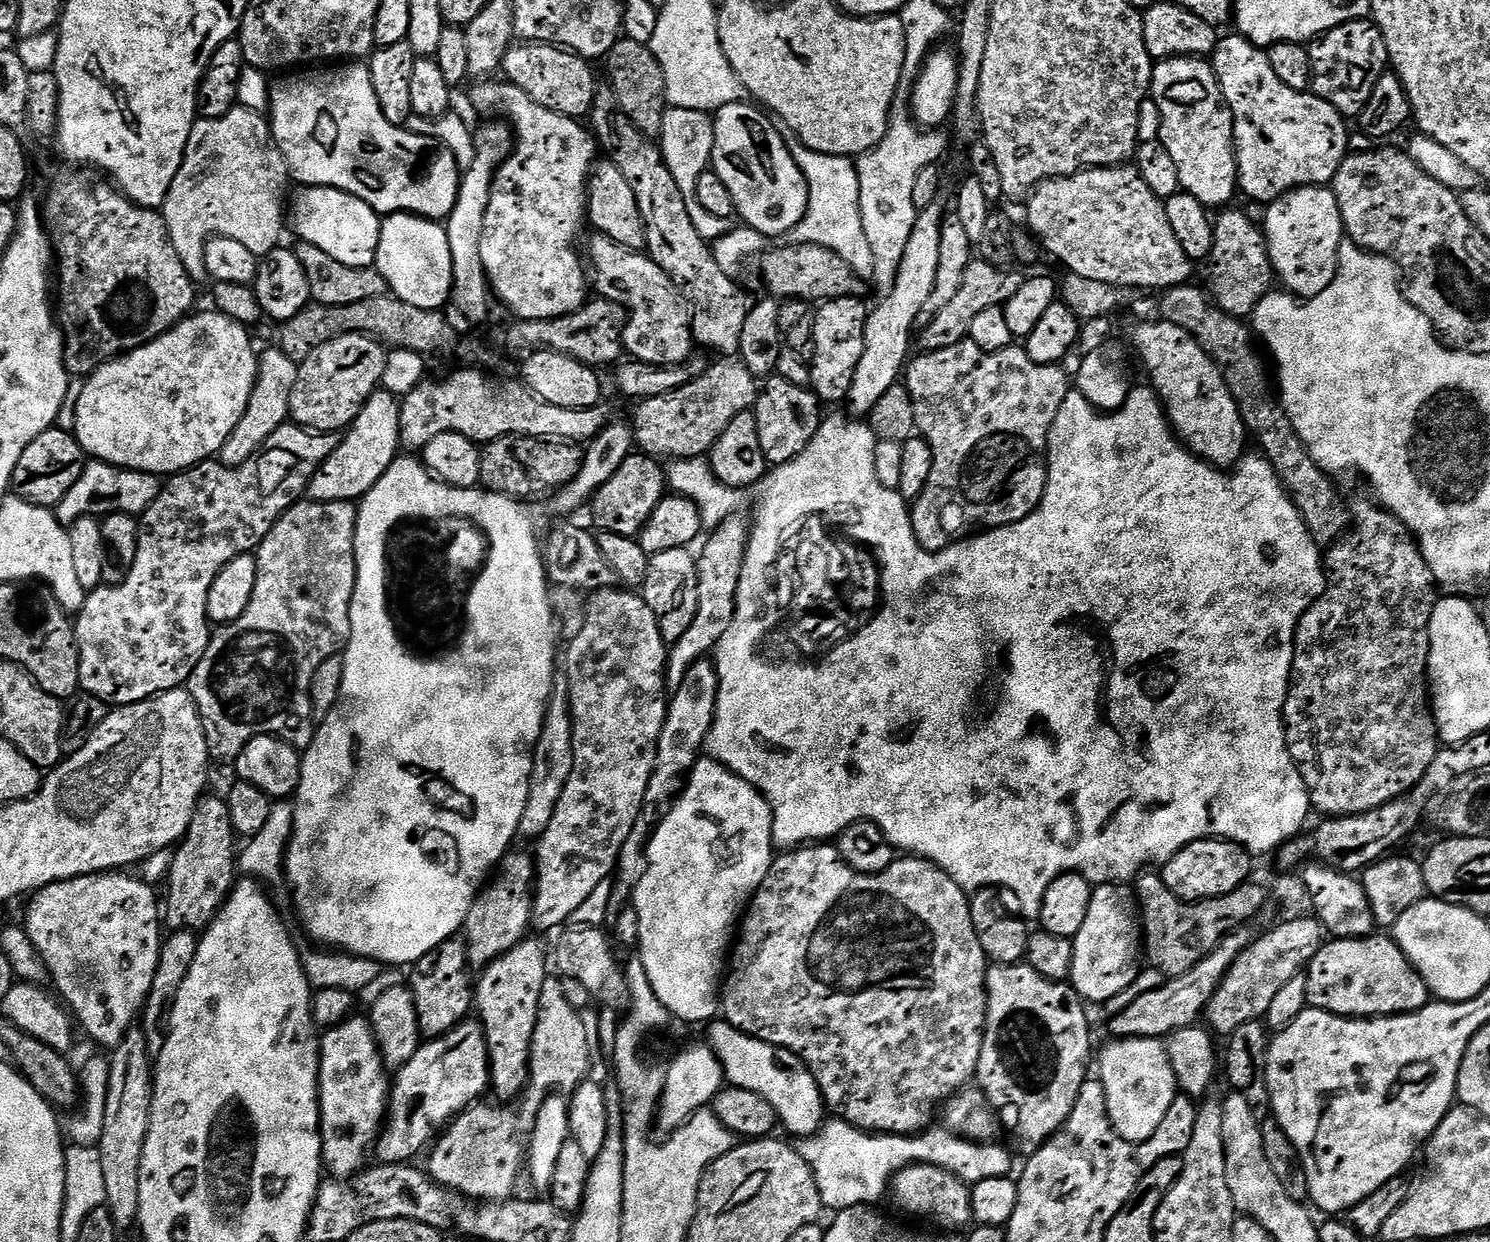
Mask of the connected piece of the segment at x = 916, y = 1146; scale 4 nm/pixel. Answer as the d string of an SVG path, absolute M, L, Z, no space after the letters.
M832 1118L813 1136L803 1137L798 1151L810 1166L824 1208L828 1210L875 1205L875 1200L883 1196L885 1199L892 1177L911 1164L933 1164L945 1168L969 1185L986 1178L1002 1178L1013 1171L1011 1154L996 1144L966 1140L947 1130L932 1131L914 1136L885 1136L864 1132L844 1120Z

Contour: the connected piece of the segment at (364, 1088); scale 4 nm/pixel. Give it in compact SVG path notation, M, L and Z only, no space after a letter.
M353 1014L338 1026L327 1029L320 1036L320 1154L322 1164L333 1177L351 1178L365 1167L364 1159L370 1156L384 1127L390 1099L390 1072L380 1054L372 1025L359 1014Z

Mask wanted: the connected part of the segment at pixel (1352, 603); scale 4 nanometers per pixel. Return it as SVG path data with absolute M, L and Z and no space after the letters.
M1360 504L1354 508L1354 527L1347 533L1346 538L1332 545L1326 552L1326 583L1324 592L1312 603L1306 610L1306 614L1300 620L1300 624L1296 627L1296 649L1294 650L1294 662L1292 663L1292 680L1288 684L1288 697L1284 703L1284 733L1286 734L1286 742L1290 750L1290 758L1296 763L1296 769L1302 774L1304 784L1308 787L1308 799L1311 807L1316 808L1328 818L1355 818L1365 815L1369 812L1375 812L1377 808L1397 800L1399 796L1405 796L1408 791L1415 786L1418 781L1424 777L1426 770L1434 762L1438 751L1438 737L1436 735L1436 719L1432 717L1432 709L1430 707L1430 685L1428 682L1428 655L1430 654L1430 614L1432 607L1438 599L1438 585L1436 579L1432 576L1430 566L1424 561L1424 555L1420 553L1420 545L1416 542L1416 537L1409 532L1408 527L1400 521L1399 518L1390 512L1385 512L1383 507L1372 504Z

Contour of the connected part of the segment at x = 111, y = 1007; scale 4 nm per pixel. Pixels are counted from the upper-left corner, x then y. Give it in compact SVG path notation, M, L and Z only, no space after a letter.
M113 870L98 872L94 876L76 876L72 880L59 880L53 884L48 884L37 892L31 893L30 899L27 901L27 903L29 902L28 913L22 920L23 927L28 929L30 942L34 942L42 962L48 967L51 983L53 985L56 983L56 988L60 991L58 993L59 999L70 1009L75 1023L77 1025L80 1023L84 1027L85 1034L90 1039L97 1040L105 1050L116 1048L125 1033L137 1023L144 1003L148 1001L150 986L154 982L154 970L158 970L158 954L162 943L162 931L160 932L160 924L162 928L162 904L161 901L160 904L156 901L157 889L144 881L139 875L127 876L128 874L124 870Z

